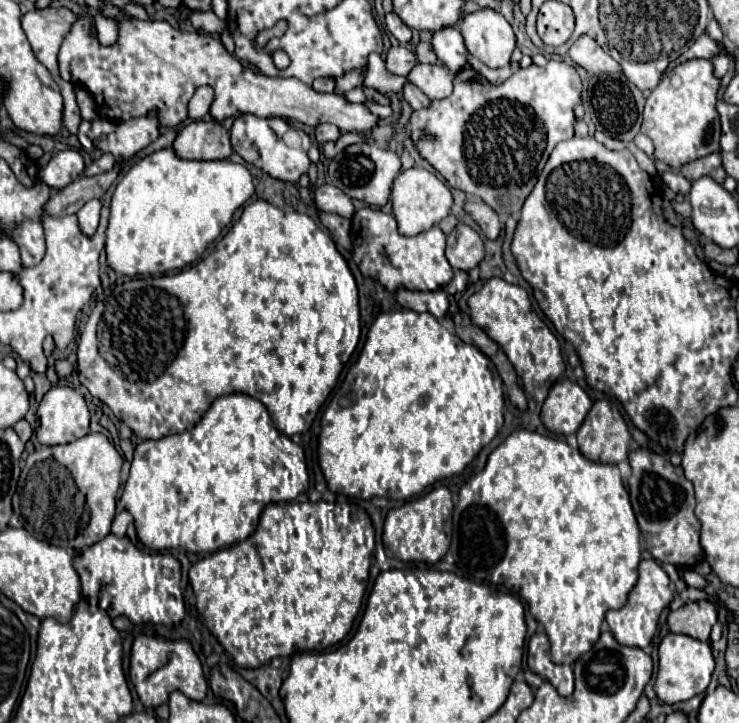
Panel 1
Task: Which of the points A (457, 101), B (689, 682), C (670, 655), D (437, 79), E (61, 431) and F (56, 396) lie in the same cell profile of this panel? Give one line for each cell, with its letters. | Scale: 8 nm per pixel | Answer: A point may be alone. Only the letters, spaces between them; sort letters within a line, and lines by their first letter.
A
B C
D
E F

